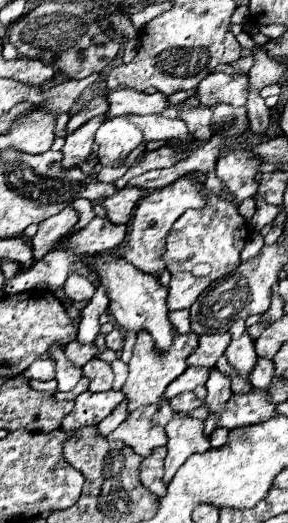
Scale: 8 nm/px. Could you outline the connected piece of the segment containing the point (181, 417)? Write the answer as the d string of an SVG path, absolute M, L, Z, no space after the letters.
M175 412L169 420L167 428L167 458L165 458L165 476L163 480L169 482L175 472L185 464L185 460L195 452L207 452L211 448L209 438L203 436L203 422L191 418L189 414Z

